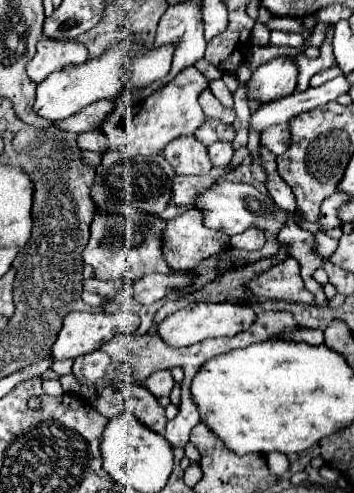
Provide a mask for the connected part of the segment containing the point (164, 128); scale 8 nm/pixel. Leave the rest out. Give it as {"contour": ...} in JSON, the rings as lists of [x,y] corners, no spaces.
{"contour":[[[187,67],[181,71],[181,75],[177,75],[177,79],[173,79],[173,83],[169,83],[169,87],[163,87],[157,91],[157,95],[151,95],[145,103],[129,107],[123,113],[113,111],[103,123],[103,131],[107,135],[107,151],[121,151],[129,157],[157,155],[161,147],[177,139],[177,135],[195,133],[201,125],[201,119],[205,119],[197,101],[205,89],[207,79],[195,67]]]}

